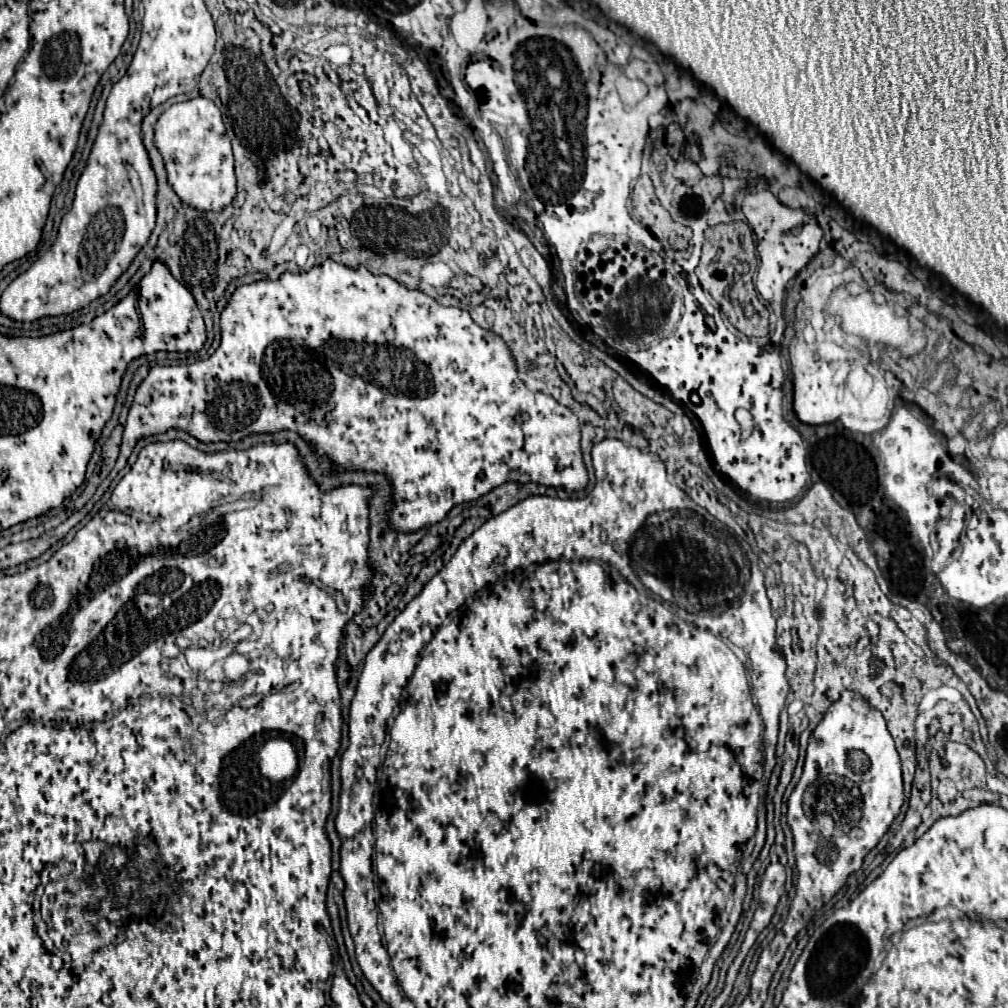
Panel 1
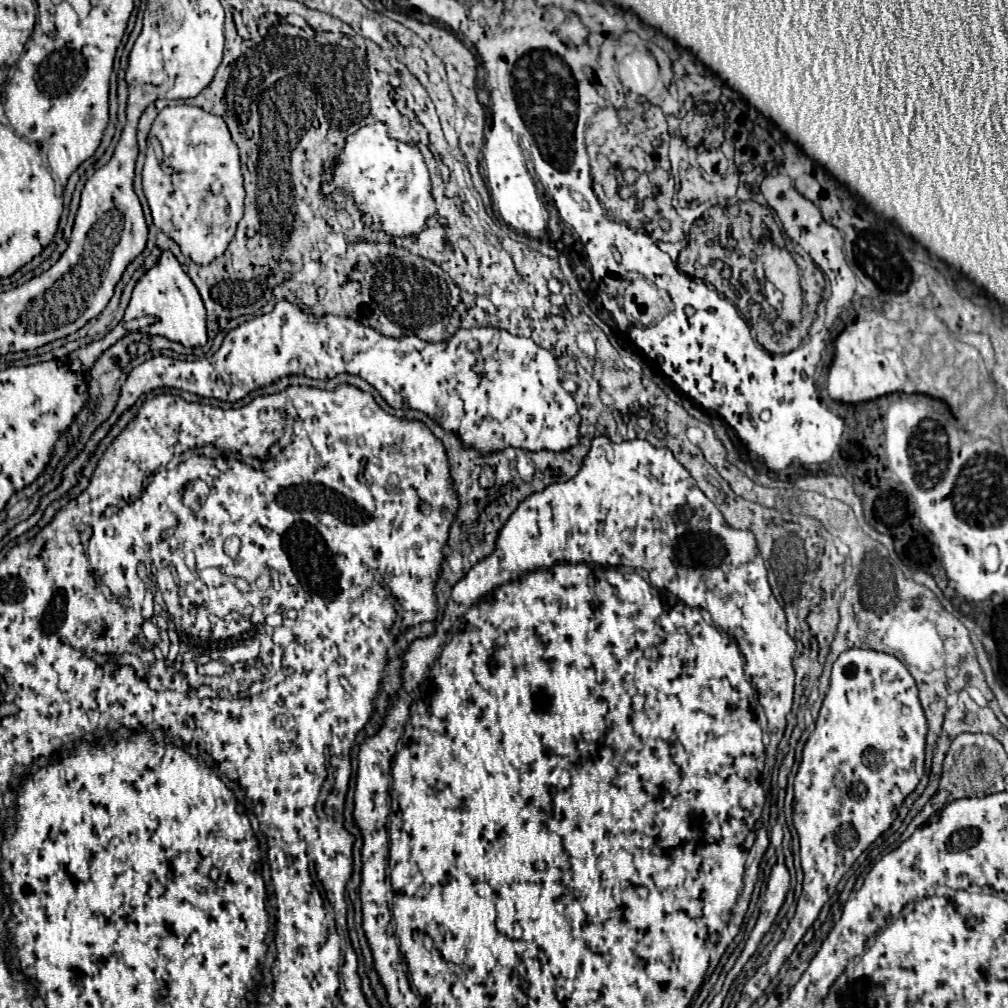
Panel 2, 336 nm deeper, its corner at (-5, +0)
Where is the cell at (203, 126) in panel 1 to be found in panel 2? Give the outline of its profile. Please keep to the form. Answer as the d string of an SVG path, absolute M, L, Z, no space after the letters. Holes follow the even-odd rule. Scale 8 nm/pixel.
M190 105L164 107L148 135L142 187L154 217L154 225L174 239L180 245L184 257L190 257L196 265L212 263L234 239L236 225L244 213L244 185L236 143L232 141L228 127L224 121L220 121L220 117L212 117L212 113L204 113L204 109Z

